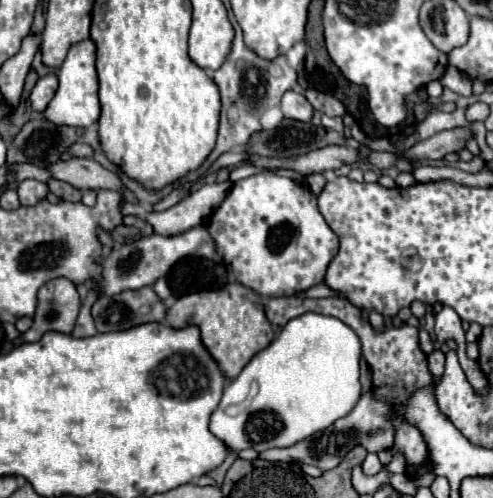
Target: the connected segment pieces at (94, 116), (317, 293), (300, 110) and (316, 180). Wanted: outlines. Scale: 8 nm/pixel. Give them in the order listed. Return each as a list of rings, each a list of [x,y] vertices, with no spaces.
[[[82,40],[74,44],[64,60],[64,64],[58,68],[58,80],[60,88],[56,90],[56,96],[48,104],[48,108],[42,112],[42,118],[52,122],[54,126],[74,126],[74,128],[88,128],[100,118],[100,102],[98,102],[98,78],[94,68],[96,58],[96,44],[92,40]]]
[[[318,284],[318,286],[314,286],[314,288],[306,290],[306,292],[300,292],[298,296],[306,296],[306,298],[328,298],[328,296],[334,296],[334,294],[338,294],[338,292],[334,292],[330,286]]]
[[[288,90],[282,96],[282,114],[286,118],[294,118],[294,120],[300,120],[300,122],[310,122],[312,112],[314,112],[314,108],[304,98],[304,94],[294,92],[294,90]]]
[[[310,174],[310,176],[306,176],[306,184],[318,196],[322,192],[322,188],[326,186],[326,178],[324,178],[324,174]]]

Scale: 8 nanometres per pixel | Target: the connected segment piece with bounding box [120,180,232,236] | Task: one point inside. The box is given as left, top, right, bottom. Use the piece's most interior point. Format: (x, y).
(201, 202)

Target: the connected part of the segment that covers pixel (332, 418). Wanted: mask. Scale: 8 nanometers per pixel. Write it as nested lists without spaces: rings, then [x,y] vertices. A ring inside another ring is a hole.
[[[302,314],[294,320],[290,320],[282,332],[278,334],[276,340],[270,342],[268,348],[264,348],[262,352],[258,352],[248,364],[246,368],[240,372],[240,376],[234,380],[234,382],[228,382],[228,386],[224,388],[224,396],[218,404],[218,408],[212,412],[210,416],[210,432],[220,438],[230,450],[234,452],[240,452],[244,448],[254,448],[256,452],[262,452],[262,450],[268,450],[268,448],[282,448],[282,446],[292,446],[294,442],[300,442],[302,438],[308,438],[310,434],[318,432],[318,430],[324,430],[326,426],[330,426],[332,422],[336,422],[338,418],[350,414],[350,410],[356,406],[356,402],[360,400],[360,366],[358,366],[358,360],[360,360],[360,338],[354,334],[354,330],[350,326],[346,326],[344,322],[340,322],[338,318],[326,318],[322,314]]]

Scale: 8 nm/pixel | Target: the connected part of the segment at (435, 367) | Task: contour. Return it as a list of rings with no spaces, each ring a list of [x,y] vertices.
[[[434,350],[432,354],[428,354],[428,366],[430,366],[430,372],[438,378],[444,372],[444,352]]]

